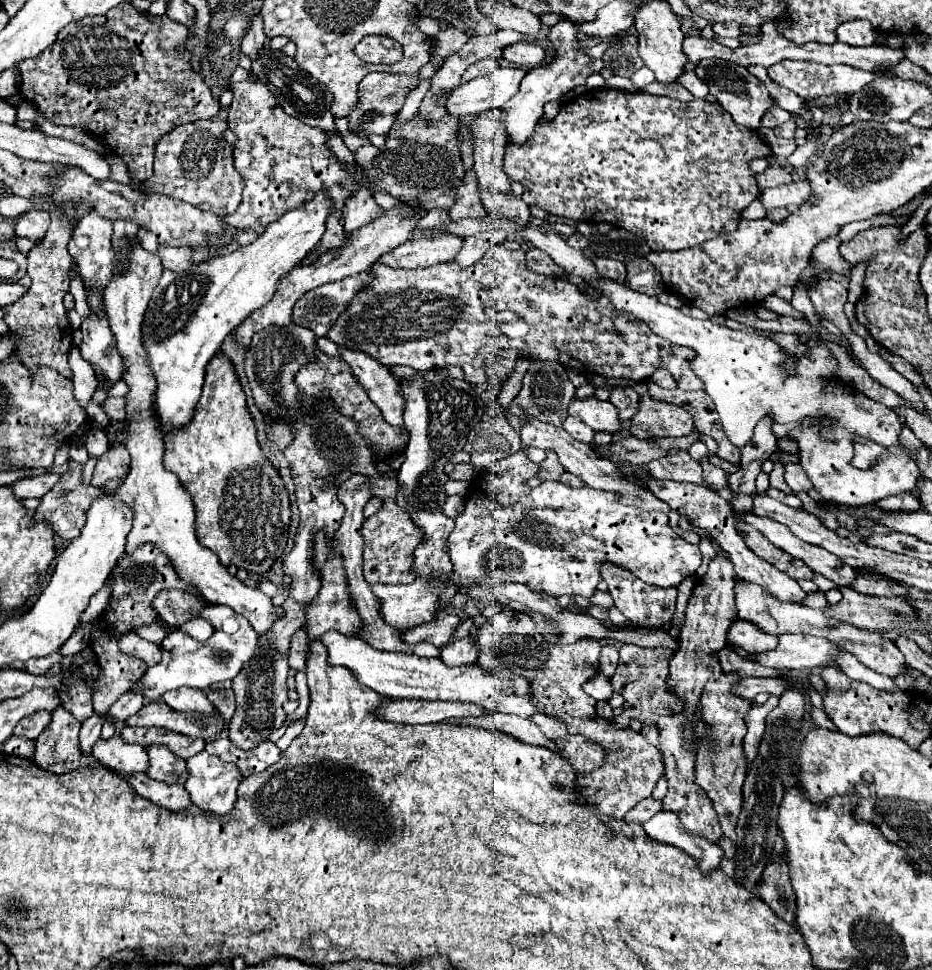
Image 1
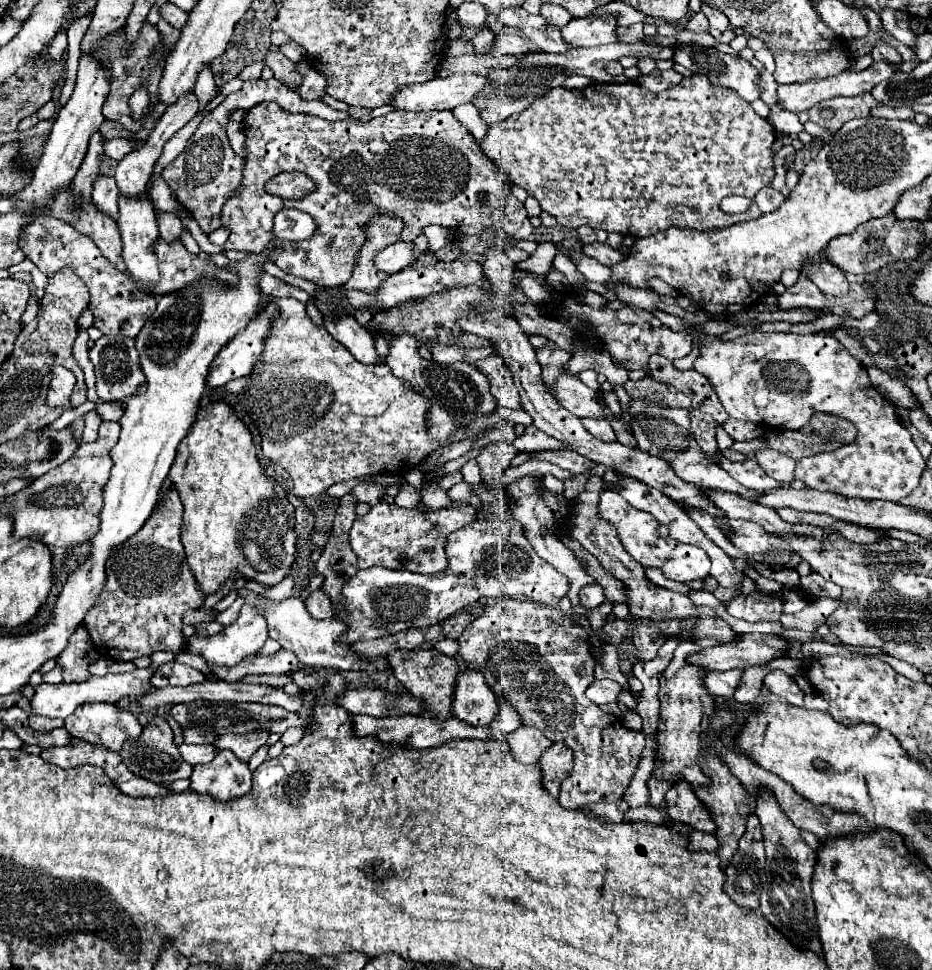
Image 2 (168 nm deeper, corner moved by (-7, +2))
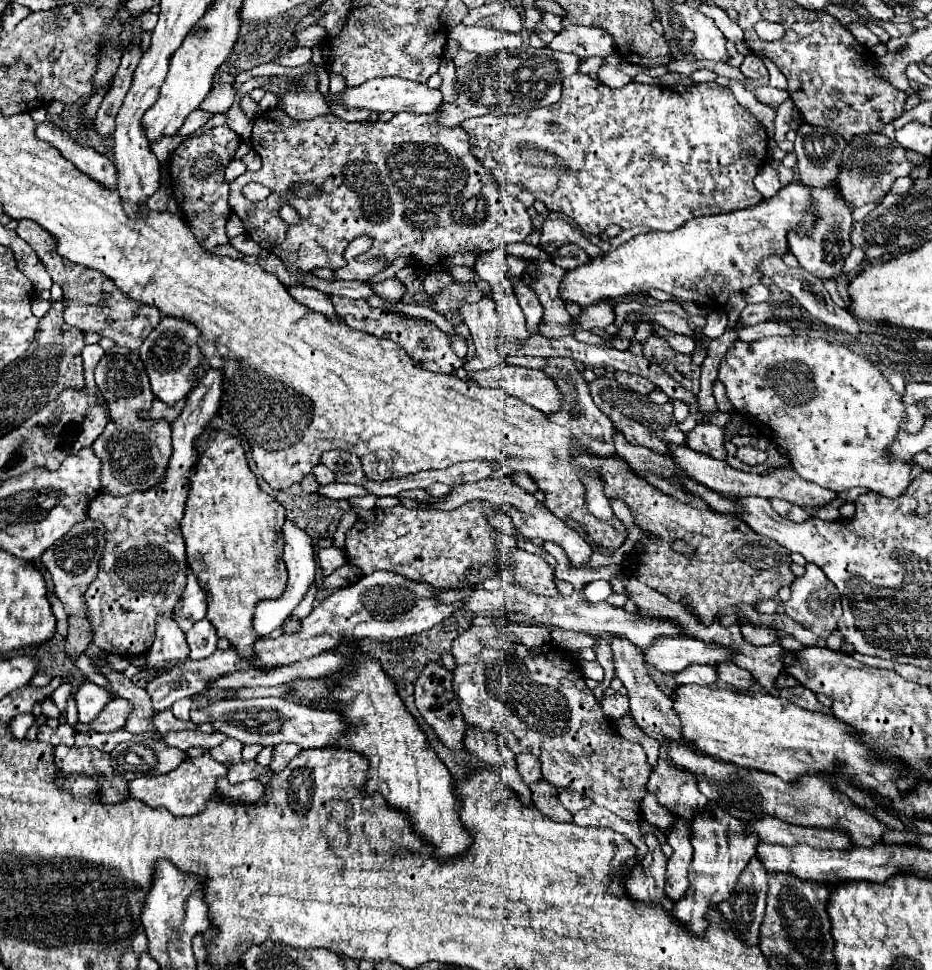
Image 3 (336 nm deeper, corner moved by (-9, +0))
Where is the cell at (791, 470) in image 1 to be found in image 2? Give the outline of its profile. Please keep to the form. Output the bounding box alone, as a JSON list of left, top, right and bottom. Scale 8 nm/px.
[754,447,796,487]

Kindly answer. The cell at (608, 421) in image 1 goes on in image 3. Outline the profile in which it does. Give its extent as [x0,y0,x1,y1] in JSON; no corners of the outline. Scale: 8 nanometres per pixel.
[470,363,564,415]

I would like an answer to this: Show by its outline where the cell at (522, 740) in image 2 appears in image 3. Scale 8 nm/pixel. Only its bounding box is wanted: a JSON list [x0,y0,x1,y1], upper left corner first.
[516,753,542,783]

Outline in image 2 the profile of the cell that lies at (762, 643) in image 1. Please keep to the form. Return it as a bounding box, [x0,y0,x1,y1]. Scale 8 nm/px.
[688,619,736,647]

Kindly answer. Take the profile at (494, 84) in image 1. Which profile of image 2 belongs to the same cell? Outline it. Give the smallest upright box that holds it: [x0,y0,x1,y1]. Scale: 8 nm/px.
[392,73,488,111]

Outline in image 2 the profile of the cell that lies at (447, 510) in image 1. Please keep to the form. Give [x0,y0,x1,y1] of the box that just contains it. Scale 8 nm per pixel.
[350,483,476,573]

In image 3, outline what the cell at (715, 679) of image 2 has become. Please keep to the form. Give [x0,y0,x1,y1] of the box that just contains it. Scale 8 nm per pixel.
[676,665,718,685]

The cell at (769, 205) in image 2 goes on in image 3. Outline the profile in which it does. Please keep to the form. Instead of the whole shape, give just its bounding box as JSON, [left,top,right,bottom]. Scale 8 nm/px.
[754,163,782,199]

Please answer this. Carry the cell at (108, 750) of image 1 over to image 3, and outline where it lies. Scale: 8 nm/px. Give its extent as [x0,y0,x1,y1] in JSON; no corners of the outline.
[76,683,110,725]

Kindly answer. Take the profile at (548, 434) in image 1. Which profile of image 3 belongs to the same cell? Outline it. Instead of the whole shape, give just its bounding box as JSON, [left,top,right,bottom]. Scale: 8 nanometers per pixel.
[462,297,502,373]

